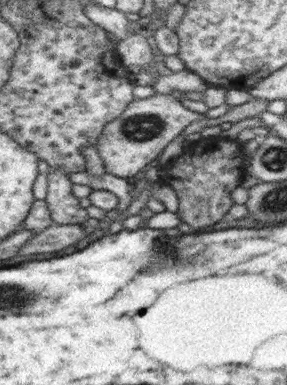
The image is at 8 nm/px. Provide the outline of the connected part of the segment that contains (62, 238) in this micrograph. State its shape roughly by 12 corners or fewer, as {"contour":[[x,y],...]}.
{"contour":[[54,223],[34,234],[18,256],[52,253],[91,233]]}

